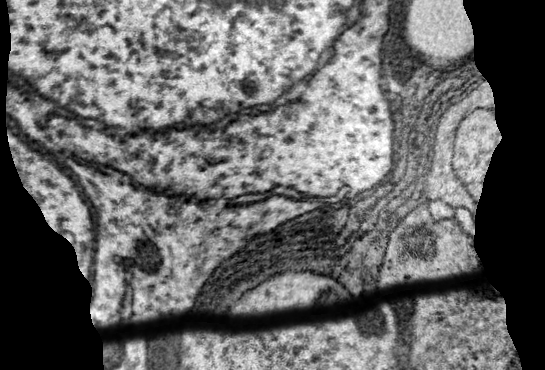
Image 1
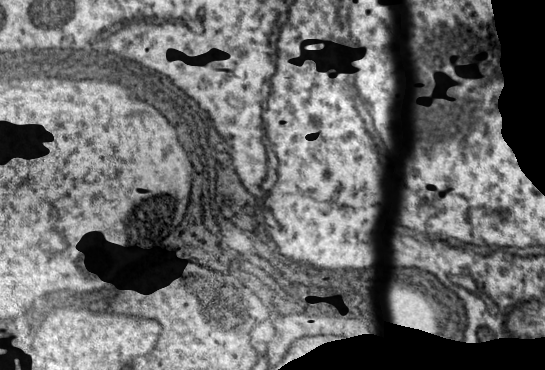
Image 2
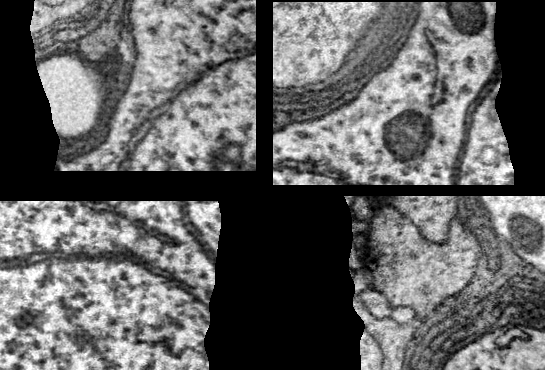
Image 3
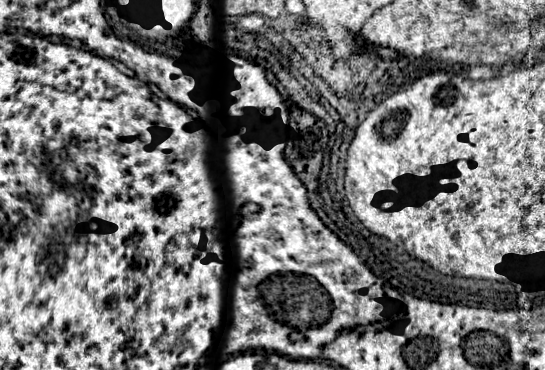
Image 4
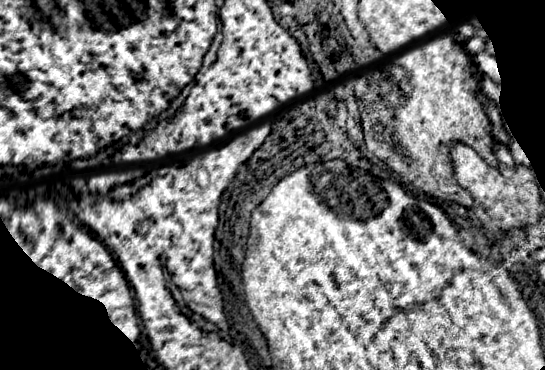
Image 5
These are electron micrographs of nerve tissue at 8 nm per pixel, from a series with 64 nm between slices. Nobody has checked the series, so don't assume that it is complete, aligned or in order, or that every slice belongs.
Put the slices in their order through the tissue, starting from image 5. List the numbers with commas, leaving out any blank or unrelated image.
5, 2, 1, 3, 4

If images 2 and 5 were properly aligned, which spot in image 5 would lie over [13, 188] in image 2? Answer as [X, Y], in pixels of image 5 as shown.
[392, 334]

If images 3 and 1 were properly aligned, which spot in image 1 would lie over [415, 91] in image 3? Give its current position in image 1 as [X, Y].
[148, 309]

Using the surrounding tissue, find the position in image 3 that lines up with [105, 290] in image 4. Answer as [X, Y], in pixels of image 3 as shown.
[103, 369]

